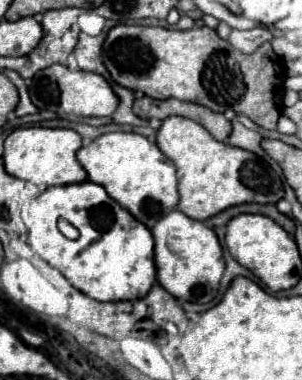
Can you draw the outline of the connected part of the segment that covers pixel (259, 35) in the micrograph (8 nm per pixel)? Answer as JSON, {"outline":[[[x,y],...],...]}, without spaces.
{"outline":[[[253,27],[253,29],[247,29],[247,31],[233,29],[231,35],[229,35],[229,43],[243,53],[253,53],[259,45],[263,45],[265,41],[271,41],[271,39],[273,39],[273,35],[267,29],[261,29],[261,27]]]}

